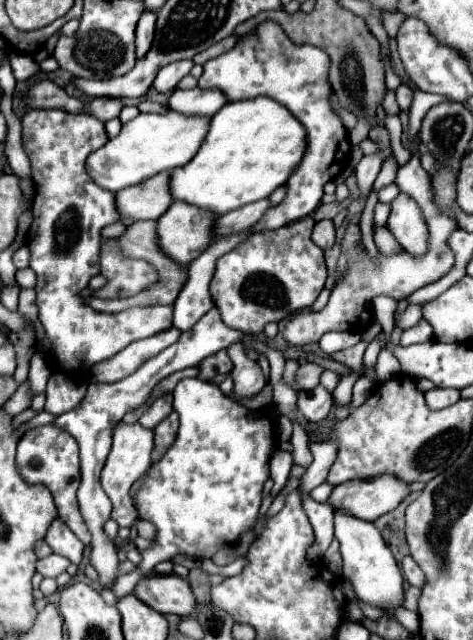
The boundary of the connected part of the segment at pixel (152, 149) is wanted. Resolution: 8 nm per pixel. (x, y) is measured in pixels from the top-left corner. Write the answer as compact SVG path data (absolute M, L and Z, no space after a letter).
M175 111L165 115L139 113L135 119L121 127L117 137L109 139L101 149L87 157L87 173L99 187L107 191L119 191L129 185L137 185L155 173L185 165L185 161L197 153L207 127L207 117L183 117Z

